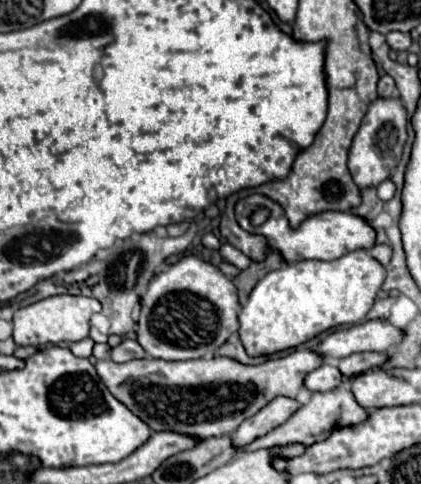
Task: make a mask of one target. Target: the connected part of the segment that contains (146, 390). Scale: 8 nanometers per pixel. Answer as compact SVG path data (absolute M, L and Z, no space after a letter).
M296 350L286 358L266 360L258 366L246 366L232 358L198 358L184 362L166 362L166 360L130 360L126 364L118 364L112 360L98 360L96 372L106 384L106 388L126 404L138 418L142 418L152 430L174 430L198 438L222 436L234 432L246 418L260 412L268 402L276 396L296 398L304 388L304 376L324 364L324 356L316 356L312 350Z

